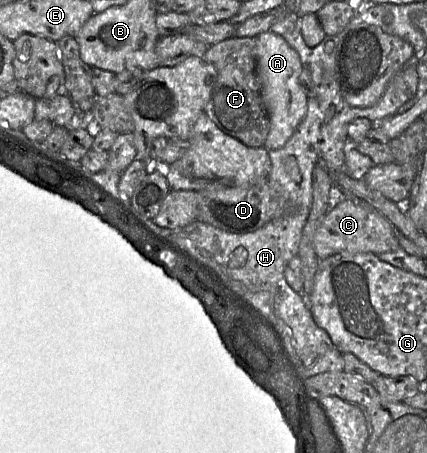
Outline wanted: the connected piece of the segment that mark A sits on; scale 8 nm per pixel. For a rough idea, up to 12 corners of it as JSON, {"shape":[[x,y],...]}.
{"shape":[[280,35],[256,37],[256,74],[270,120],[267,150],[306,116],[298,53]]}

